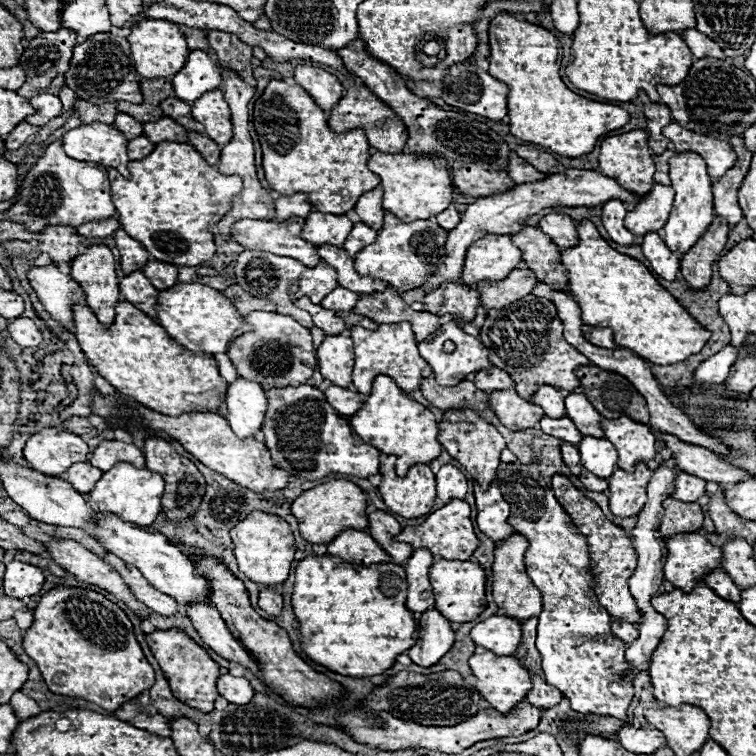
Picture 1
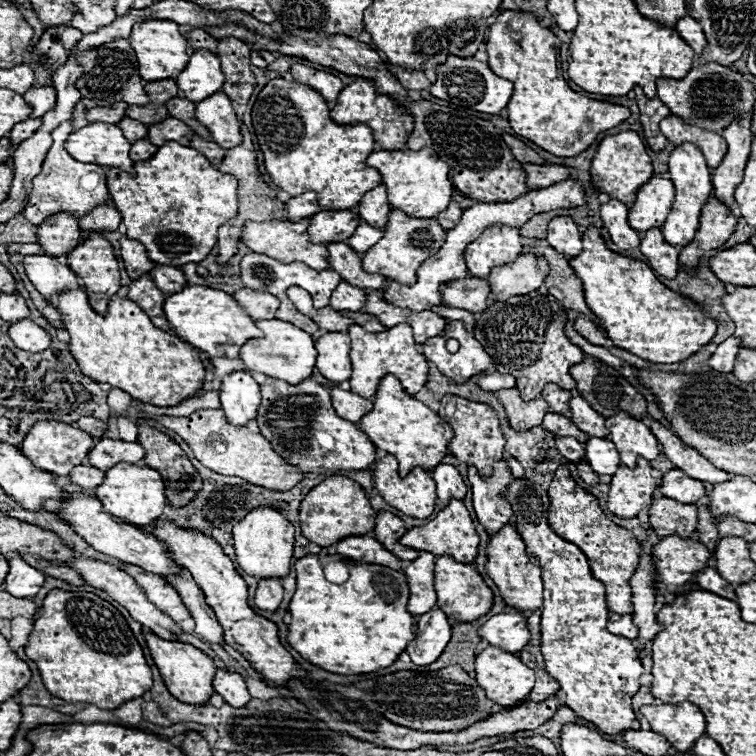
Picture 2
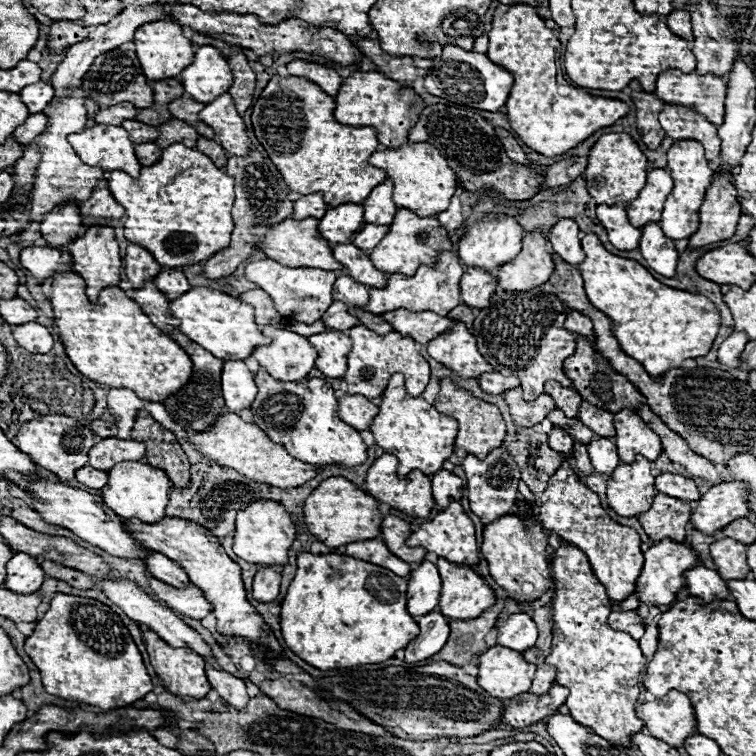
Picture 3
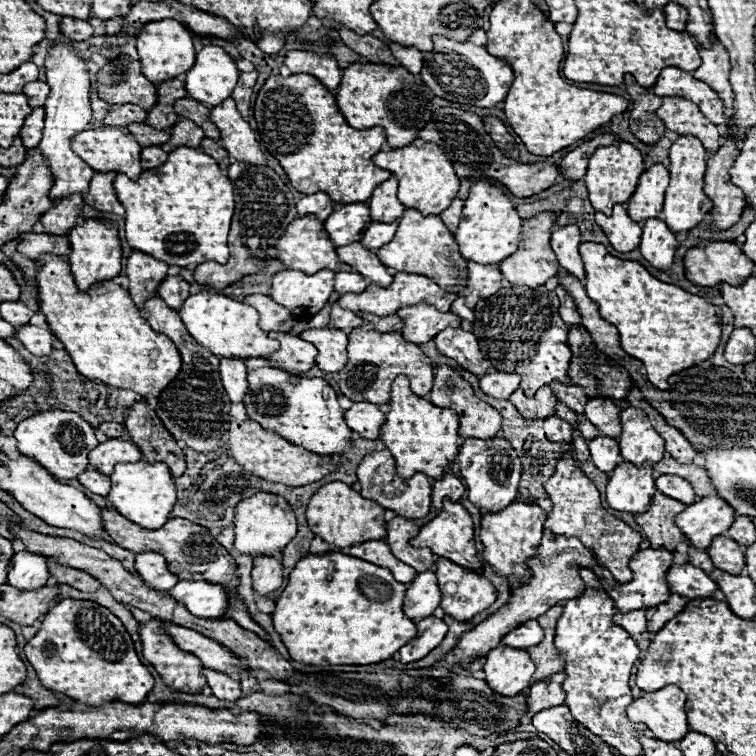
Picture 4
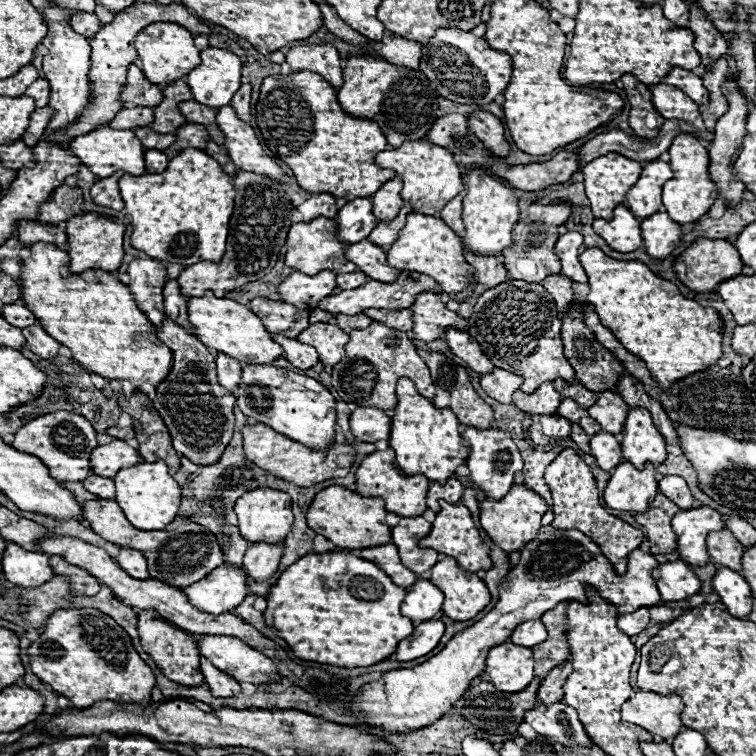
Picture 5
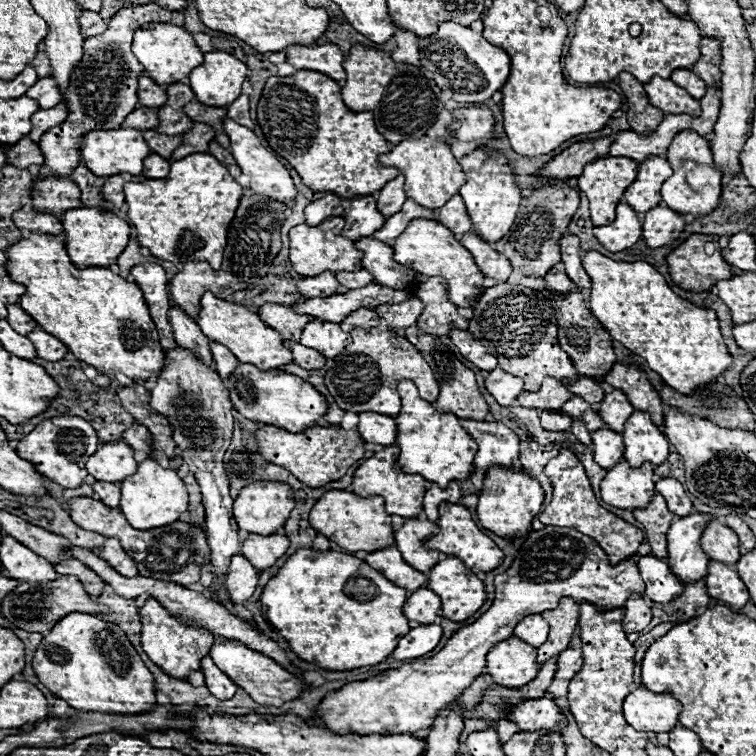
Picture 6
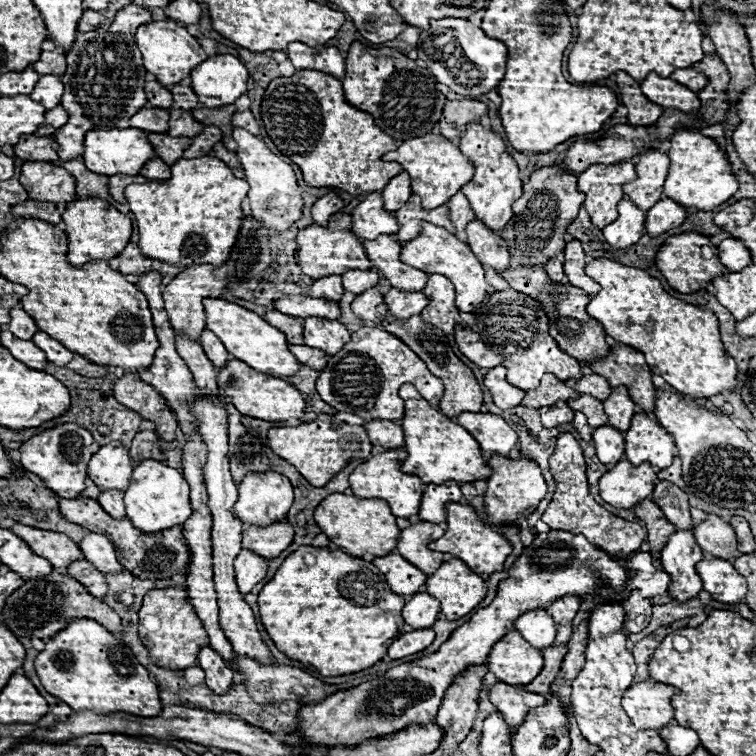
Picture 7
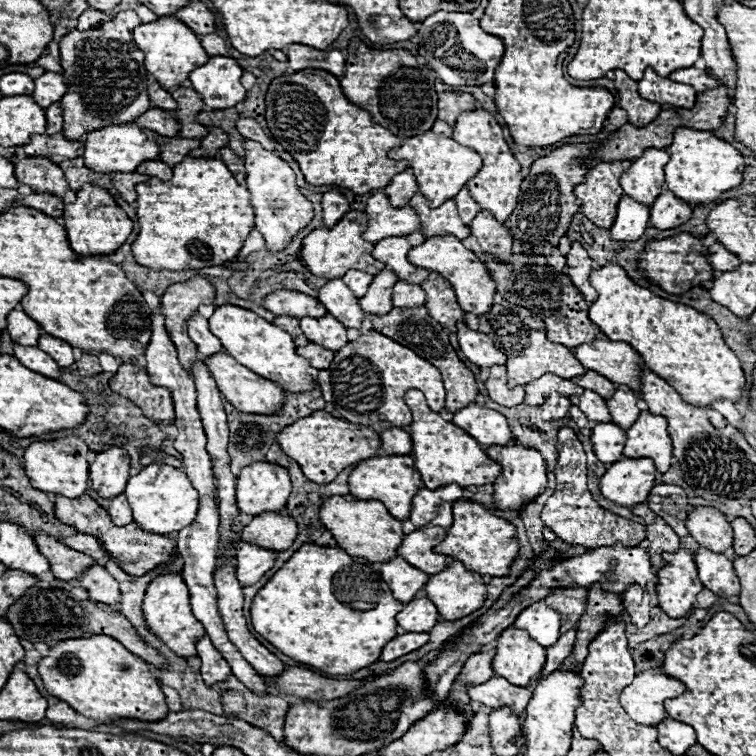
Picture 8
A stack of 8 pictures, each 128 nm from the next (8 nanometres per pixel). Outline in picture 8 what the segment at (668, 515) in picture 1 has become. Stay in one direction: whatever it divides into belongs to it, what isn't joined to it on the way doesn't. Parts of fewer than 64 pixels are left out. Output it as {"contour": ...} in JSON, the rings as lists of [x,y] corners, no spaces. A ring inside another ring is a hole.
{"contour":[[[646,504],[642,506],[634,506],[632,510],[636,516],[644,518],[646,522],[646,540],[648,540],[648,554],[650,554],[650,562],[654,570],[660,570],[666,560],[662,558],[664,552],[674,552],[680,546],[680,538],[674,534],[674,530],[670,530],[670,526],[666,526],[666,522],[662,522],[662,518],[658,518]]]}

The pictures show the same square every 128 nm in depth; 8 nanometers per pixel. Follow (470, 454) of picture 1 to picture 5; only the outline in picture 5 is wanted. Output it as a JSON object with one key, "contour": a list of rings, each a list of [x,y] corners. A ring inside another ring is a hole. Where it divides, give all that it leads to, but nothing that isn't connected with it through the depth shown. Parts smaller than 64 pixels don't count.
{"contour":[[[422,352],[422,358],[424,362],[428,364],[430,372],[432,372],[432,380],[434,380],[434,386],[436,386],[436,396],[432,398],[432,404],[436,408],[450,408],[454,410],[454,414],[458,416],[458,420],[464,424],[464,426],[474,426],[478,430],[486,430],[492,426],[494,422],[494,412],[492,408],[476,394],[476,390],[472,388],[470,384],[470,376],[468,372],[454,364],[450,358],[446,358],[442,352]]]}

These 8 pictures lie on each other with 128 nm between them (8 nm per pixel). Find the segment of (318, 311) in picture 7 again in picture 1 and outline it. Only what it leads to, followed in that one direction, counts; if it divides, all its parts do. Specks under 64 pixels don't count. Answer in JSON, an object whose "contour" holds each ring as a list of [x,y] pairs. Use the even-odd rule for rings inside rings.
{"contour":[[[564,170],[560,174],[552,174],[546,180],[540,182],[530,182],[530,184],[516,184],[512,190],[508,190],[506,194],[494,194],[488,198],[478,198],[474,204],[468,206],[468,210],[464,212],[460,224],[450,230],[448,234],[448,242],[446,242],[446,254],[444,260],[440,262],[440,268],[430,274],[430,278],[426,278],[426,282],[416,288],[418,292],[430,294],[430,290],[434,290],[434,286],[440,286],[442,282],[456,282],[460,280],[462,274],[462,262],[466,256],[466,250],[472,242],[480,240],[482,236],[488,234],[516,234],[524,224],[526,218],[538,214],[544,208],[552,208],[552,206],[568,206],[568,208],[576,208],[576,206],[596,206],[600,202],[608,202],[608,200],[626,200],[626,202],[640,202],[642,196],[634,196],[634,194],[626,194],[624,188],[620,188],[612,178],[602,176],[600,172],[594,170]]]}

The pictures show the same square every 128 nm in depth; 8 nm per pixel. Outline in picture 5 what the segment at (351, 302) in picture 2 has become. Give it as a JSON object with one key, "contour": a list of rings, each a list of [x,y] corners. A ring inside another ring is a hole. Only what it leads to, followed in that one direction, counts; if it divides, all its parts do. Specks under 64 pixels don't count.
{"contour":[[[354,272],[356,276],[346,276],[346,274],[338,274],[336,276],[336,284],[342,288],[342,290],[350,290],[350,288],[358,288],[362,284],[366,284],[370,278],[364,274],[364,272]]]}

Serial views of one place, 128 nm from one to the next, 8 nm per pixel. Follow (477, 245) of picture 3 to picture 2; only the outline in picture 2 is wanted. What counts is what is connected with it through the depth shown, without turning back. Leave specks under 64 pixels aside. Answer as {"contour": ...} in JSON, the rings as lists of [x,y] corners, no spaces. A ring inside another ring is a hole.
{"contour":[[[494,224],[486,228],[474,242],[468,244],[464,258],[468,274],[476,278],[488,278],[490,270],[514,262],[522,252],[520,230],[512,226]]]}

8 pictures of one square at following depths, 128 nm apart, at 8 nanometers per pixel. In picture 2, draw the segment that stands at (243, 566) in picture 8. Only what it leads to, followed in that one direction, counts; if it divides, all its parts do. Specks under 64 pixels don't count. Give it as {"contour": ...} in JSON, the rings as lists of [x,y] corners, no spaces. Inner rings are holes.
{"contour":[[[124,564],[122,570],[128,572],[140,584],[140,588],[144,588],[150,602],[154,602],[160,610],[164,610],[176,622],[182,622],[182,620],[190,618],[190,610],[186,610],[178,592],[164,578],[146,574],[144,570],[138,570],[138,566],[130,566],[130,564]]]}

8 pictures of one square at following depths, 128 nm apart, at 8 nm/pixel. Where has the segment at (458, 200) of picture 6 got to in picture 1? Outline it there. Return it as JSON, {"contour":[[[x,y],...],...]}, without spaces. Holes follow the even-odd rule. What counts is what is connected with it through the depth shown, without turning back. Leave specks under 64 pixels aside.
{"contour":[[[450,204],[442,214],[438,214],[436,216],[436,222],[444,228],[444,230],[452,230],[454,226],[458,226],[458,222],[460,222],[460,214],[458,214],[458,210],[454,208],[454,204]]]}

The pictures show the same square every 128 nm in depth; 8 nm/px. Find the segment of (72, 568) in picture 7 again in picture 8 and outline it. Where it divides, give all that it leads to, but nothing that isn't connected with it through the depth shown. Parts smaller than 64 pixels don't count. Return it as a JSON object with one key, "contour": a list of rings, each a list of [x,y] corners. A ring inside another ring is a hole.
{"contour":[[[90,566],[82,578],[80,578],[80,586],[84,590],[88,590],[90,598],[96,598],[98,602],[106,602],[106,604],[118,604],[120,602],[120,590],[118,590],[118,582],[110,576],[110,572],[102,566]]]}

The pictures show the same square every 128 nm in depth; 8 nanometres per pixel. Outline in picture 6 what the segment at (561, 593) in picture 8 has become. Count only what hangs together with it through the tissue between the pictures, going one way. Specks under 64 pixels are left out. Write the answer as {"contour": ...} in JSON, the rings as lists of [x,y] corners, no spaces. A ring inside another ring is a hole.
{"contour":[[[562,598],[558,608],[550,610],[550,612],[544,612],[542,616],[550,624],[550,636],[548,636],[548,642],[544,642],[538,648],[538,662],[540,664],[544,664],[552,656],[556,656],[556,654],[560,654],[562,650],[568,648],[570,634],[574,632],[576,624],[578,624],[580,604],[574,602],[572,598]]]}

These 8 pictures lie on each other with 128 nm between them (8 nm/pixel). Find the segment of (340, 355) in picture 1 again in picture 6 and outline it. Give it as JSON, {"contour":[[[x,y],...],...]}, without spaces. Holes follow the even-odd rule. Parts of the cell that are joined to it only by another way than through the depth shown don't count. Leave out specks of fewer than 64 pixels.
{"contour":[[[312,320],[304,328],[300,344],[318,350],[326,358],[334,358],[350,344],[350,334],[342,332],[340,324]]]}

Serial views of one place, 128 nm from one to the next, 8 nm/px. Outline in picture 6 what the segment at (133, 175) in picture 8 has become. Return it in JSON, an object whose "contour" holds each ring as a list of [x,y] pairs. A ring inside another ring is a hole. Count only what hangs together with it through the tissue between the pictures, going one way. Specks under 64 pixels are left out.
{"contour":[[[116,174],[116,176],[108,176],[106,178],[106,184],[102,188],[102,196],[104,200],[116,204],[116,206],[122,206],[124,204],[124,192],[122,192],[122,186],[126,182],[144,182],[146,178],[144,176],[130,176],[130,174]]]}

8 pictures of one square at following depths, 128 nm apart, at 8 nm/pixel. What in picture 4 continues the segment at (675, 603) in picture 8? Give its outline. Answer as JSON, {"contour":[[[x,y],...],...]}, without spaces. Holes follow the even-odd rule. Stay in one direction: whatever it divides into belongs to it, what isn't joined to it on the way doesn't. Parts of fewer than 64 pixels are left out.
{"contour":[[[720,496],[702,498],[678,514],[676,524],[696,550],[708,550],[714,536],[726,532],[734,522],[734,508]]]}

